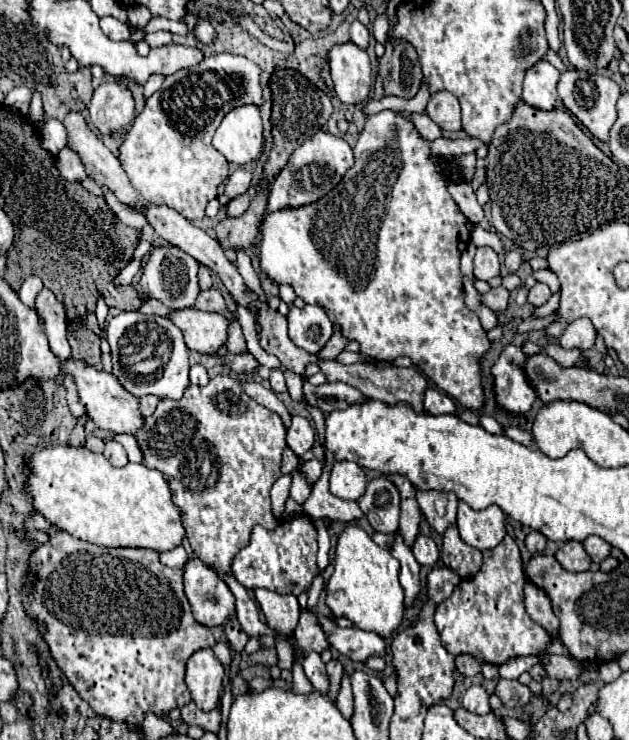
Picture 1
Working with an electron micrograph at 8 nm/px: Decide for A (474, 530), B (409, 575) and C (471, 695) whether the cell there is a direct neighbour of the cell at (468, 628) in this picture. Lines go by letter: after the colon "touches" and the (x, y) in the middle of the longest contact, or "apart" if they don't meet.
A: touches (496, 545)
B: apart
C: apart

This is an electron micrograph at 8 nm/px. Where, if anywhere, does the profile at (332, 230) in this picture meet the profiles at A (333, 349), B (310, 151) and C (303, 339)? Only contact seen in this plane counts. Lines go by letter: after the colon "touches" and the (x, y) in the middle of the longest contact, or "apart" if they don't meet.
A: touches (342, 333)
B: touches (320, 197)
C: touches (323, 311)

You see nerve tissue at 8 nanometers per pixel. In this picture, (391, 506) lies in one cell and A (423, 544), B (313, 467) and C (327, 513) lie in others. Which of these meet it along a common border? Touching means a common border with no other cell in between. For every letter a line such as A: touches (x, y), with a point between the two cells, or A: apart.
A: apart
B: apart
C: touches (360, 507)

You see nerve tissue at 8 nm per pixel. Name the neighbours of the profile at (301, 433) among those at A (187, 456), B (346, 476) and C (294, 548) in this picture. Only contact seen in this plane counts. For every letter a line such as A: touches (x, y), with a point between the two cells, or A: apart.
A: touches (285, 437)
B: apart
C: apart

